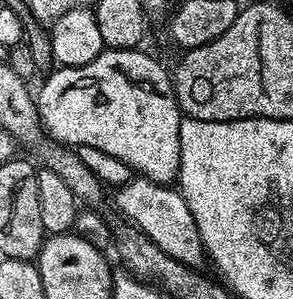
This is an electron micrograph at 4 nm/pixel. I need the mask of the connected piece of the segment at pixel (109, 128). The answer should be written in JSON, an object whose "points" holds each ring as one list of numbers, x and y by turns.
{"points":[[105,49,100,55,90,63,83,64,82,67,66,68,59,66,54,69,44,81,40,91,36,93,36,108,39,111,40,122,45,134,53,142,66,147,82,146,94,147,95,150,103,151,106,155,113,155,116,159,121,159,122,162,128,165,128,168,133,172,139,173,158,184,170,185,178,178,181,165,181,137,180,137,180,122,182,114,179,105,176,101,175,89,172,86,171,74,150,55,144,53,142,49]]}

